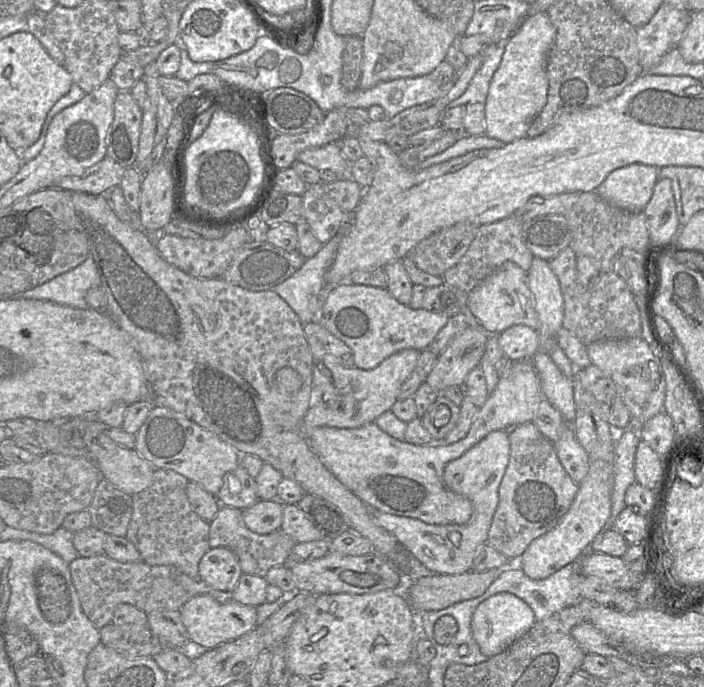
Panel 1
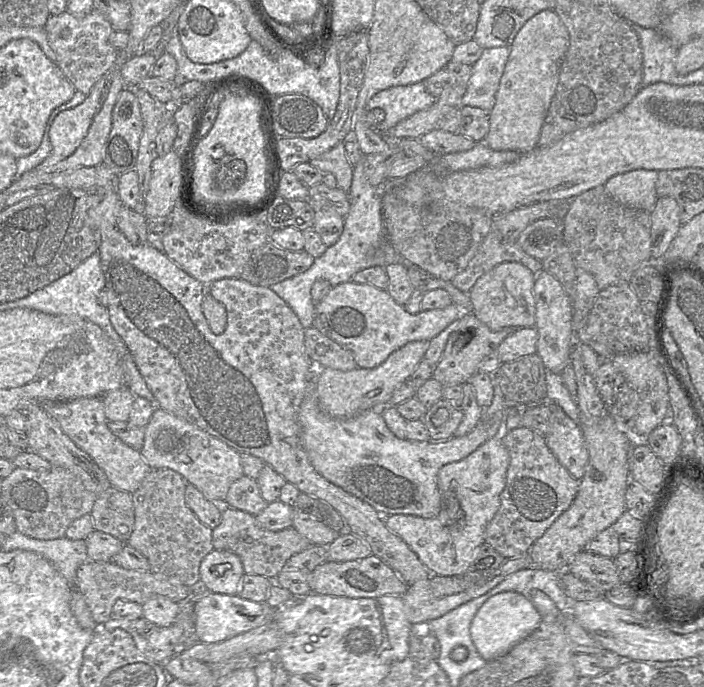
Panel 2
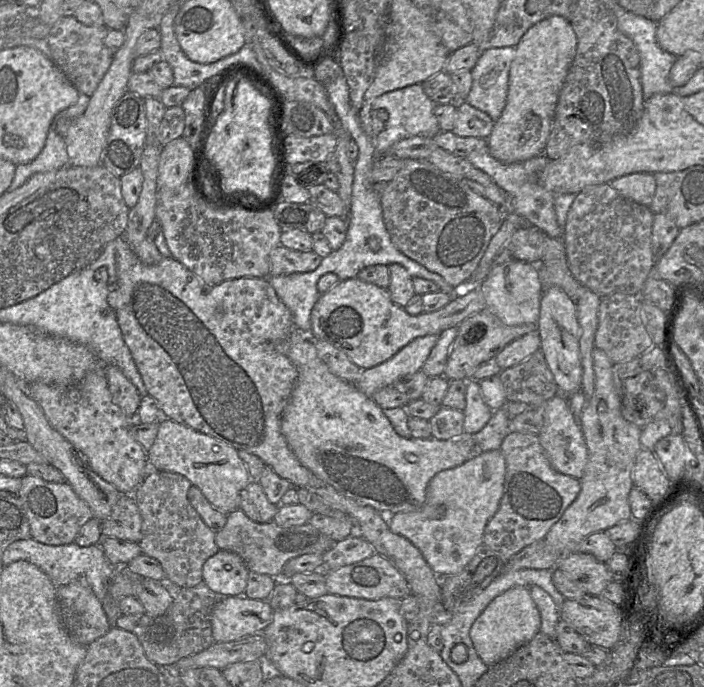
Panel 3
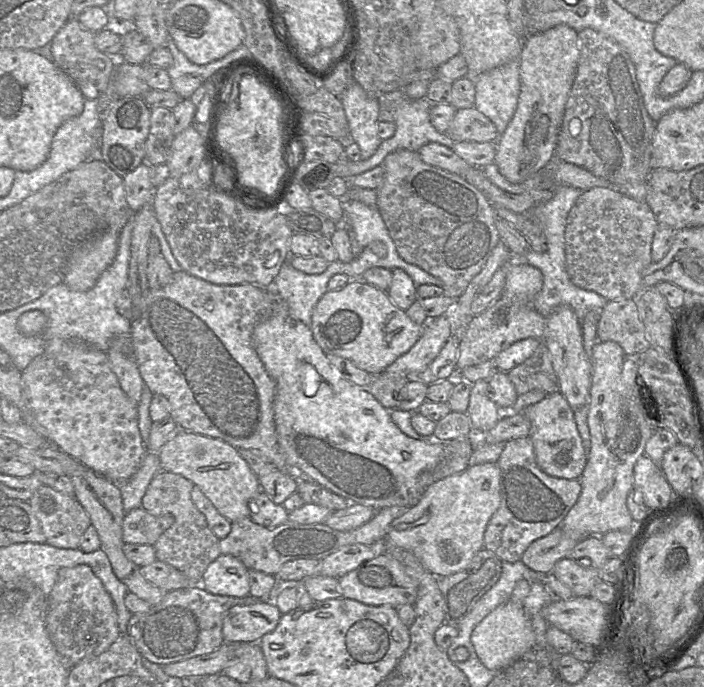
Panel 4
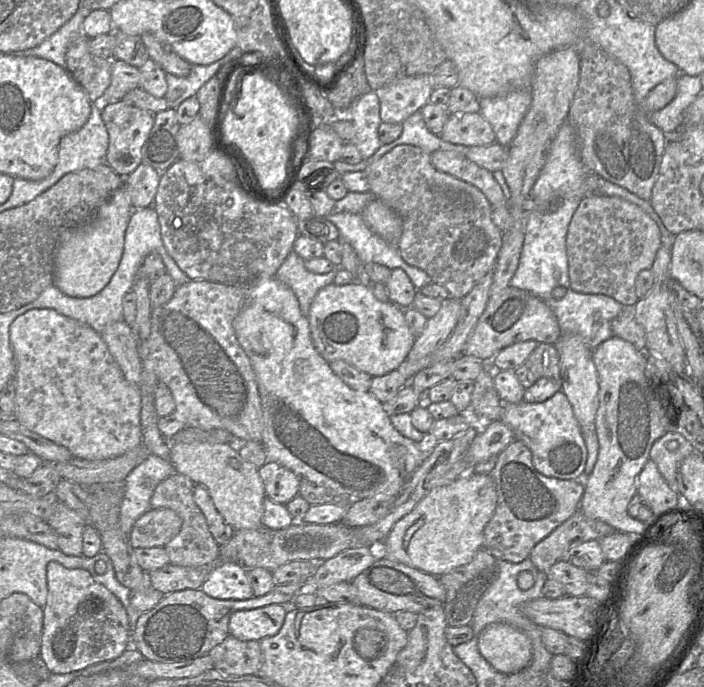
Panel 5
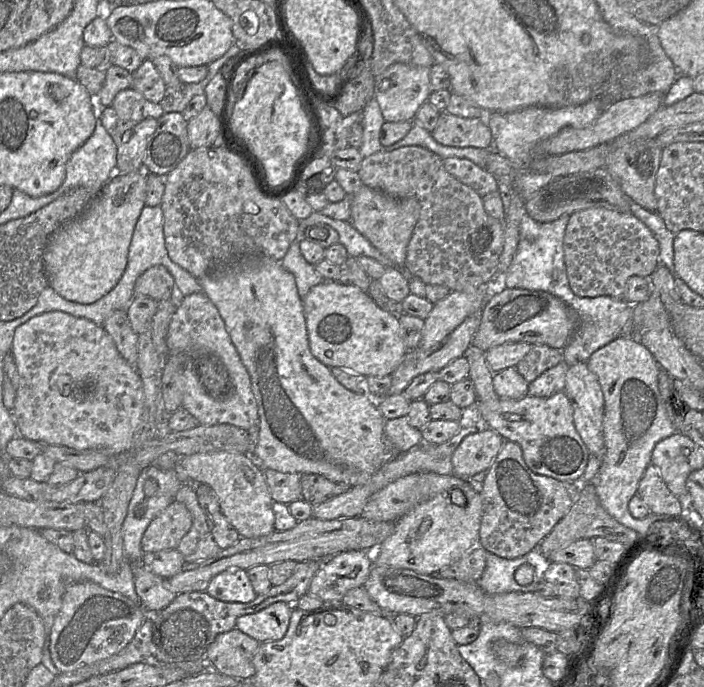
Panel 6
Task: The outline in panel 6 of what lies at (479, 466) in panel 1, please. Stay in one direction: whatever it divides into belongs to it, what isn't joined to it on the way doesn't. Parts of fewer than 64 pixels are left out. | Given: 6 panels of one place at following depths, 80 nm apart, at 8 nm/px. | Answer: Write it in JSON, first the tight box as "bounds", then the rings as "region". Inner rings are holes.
{"bounds":[374,485,483,575],"region":[[[465,485],[462,490],[466,497],[463,506],[453,504],[449,493],[442,493],[400,517],[395,522],[394,532],[380,545],[374,565],[431,575],[457,562],[477,546],[483,514],[481,493],[474,485]]]}

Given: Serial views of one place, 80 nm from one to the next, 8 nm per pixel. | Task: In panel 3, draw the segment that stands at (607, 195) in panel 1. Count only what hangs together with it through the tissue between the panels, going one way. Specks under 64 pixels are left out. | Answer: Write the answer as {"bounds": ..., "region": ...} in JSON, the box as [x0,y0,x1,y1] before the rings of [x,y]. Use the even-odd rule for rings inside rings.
{"bounds":[606,173,656,207],"region":[[[651,173],[628,174],[606,184],[624,198],[647,207],[651,205],[656,189],[656,179]]]}

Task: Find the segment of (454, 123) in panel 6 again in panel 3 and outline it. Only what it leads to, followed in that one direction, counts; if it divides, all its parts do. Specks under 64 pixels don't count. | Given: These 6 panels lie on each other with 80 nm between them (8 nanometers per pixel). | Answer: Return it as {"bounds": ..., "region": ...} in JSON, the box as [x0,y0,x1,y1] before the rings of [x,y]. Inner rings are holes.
{"bounds":[452,101,494,139],"region":[[[463,101],[457,105],[452,132],[461,137],[487,139],[492,132],[494,122],[488,114]]]}

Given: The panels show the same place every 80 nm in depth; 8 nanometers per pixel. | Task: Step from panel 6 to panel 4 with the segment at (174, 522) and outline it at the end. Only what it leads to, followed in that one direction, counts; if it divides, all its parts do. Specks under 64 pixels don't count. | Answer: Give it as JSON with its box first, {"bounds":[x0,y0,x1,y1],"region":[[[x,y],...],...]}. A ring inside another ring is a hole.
{"bounds":[122,507,174,545],"region":[[[138,507],[125,513],[122,538],[124,543],[154,545],[173,523],[174,517],[170,514],[154,516]]]}

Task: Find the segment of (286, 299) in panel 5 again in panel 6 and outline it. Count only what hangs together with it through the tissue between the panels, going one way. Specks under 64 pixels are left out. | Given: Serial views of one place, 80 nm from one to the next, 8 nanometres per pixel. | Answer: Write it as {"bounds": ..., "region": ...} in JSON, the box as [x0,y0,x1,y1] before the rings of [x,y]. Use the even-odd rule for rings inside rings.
{"bounds":[198,251,398,489],"region":[[[233,251],[230,256],[224,258],[218,271],[202,276],[198,280],[202,291],[217,307],[227,332],[250,376],[251,388],[257,401],[259,415],[258,441],[251,459],[262,470],[270,468],[280,472],[297,473],[300,476],[305,473],[320,474],[333,482],[346,483],[350,489],[367,483],[383,465],[398,455],[391,448],[385,436],[386,419],[379,410],[378,401],[369,394],[358,394],[345,388],[333,375],[331,369],[311,353],[304,307],[293,274],[285,270],[281,262],[271,258],[249,258],[245,261],[243,259],[244,256],[240,252]]]}

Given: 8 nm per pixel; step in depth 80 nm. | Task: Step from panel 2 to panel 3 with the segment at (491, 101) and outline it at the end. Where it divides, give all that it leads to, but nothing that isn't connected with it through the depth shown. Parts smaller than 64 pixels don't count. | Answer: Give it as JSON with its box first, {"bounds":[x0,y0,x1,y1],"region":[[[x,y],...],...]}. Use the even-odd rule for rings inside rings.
{"bounds":[465,47,515,121],"region":[[[515,47],[489,48],[472,68],[472,86],[465,102],[496,121],[506,105],[509,70]]]}

